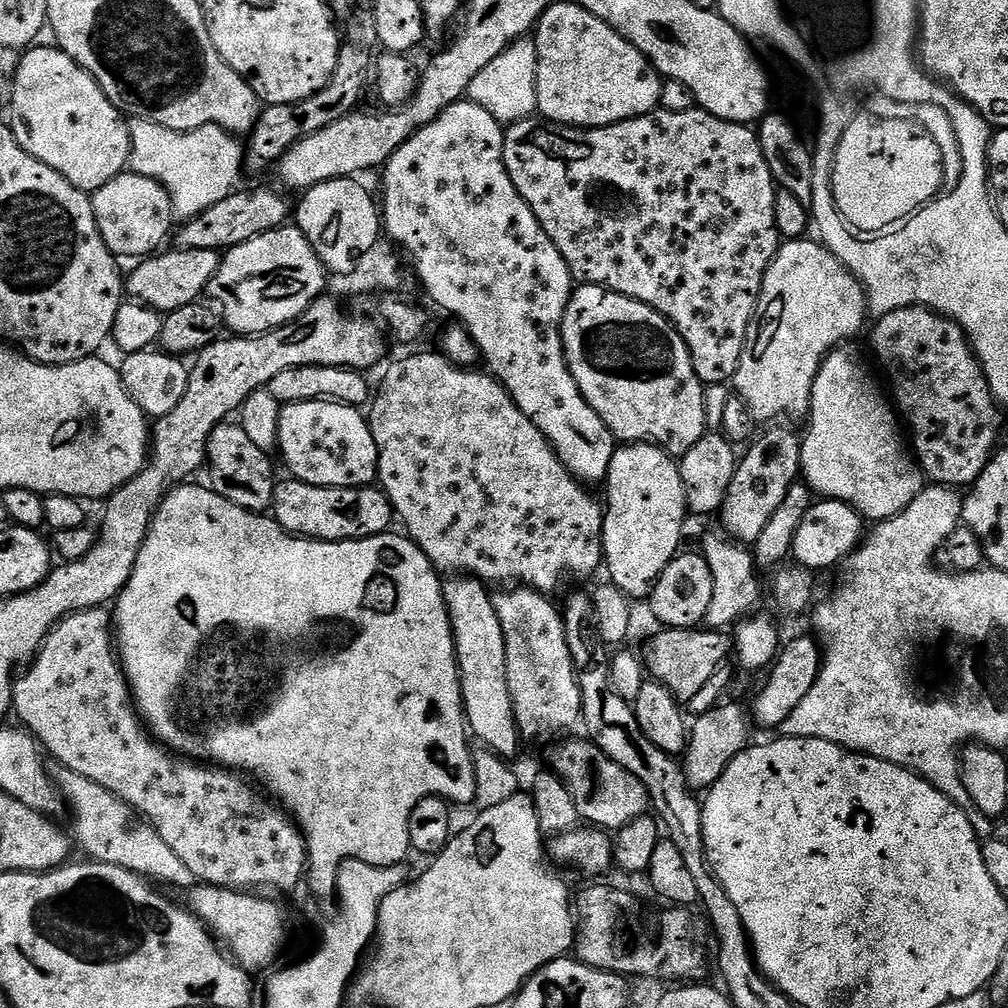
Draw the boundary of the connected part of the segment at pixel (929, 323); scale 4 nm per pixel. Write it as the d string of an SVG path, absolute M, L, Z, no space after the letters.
M899 308L879 317L875 323L872 348L888 375L888 384L892 387L891 399L910 433L910 448L921 472L933 485L953 490L967 489L976 483L994 455L1002 415L967 336L955 320L940 316L931 308Z

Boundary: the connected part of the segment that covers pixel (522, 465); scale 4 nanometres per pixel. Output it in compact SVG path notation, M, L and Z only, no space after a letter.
M439 351L436 352L416 352L413 356L404 356L401 360L396 360L384 372L384 381L380 384L380 393L375 393L374 399L371 401L370 409L372 408L372 416L370 412L370 423L372 425L372 433L374 434L374 442L378 446L378 462L376 470L378 473L378 484L384 493L388 496L388 501L392 503L392 510L397 521L404 523L403 531L406 533L409 540L413 540L417 546L426 554L426 558L430 558L430 562L436 568L436 571L441 574L463 574L466 576L474 576L477 580L484 581L485 585L493 586L492 584L500 584L496 586L527 586L533 588L536 592L545 594L553 594L560 588L560 583L564 580L564 575L568 576L592 576L596 572L596 567L601 567L602 564L602 548L597 541L601 539L604 530L604 508L591 496L589 489L581 484L575 476L571 476L566 470L566 466L558 458L558 454L552 449L552 443L542 434L542 430L538 430L538 426L534 426L534 422L530 422L530 418L526 418L526 414L522 414L522 410L515 402L512 401L512 395L504 388L504 385L496 379L495 376L487 371L472 372L471 367L452 364Z

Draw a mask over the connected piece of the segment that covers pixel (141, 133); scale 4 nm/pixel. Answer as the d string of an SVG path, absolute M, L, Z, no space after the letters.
M133 119L128 129L132 139L131 171L154 178L168 191L173 217L193 220L202 210L214 206L214 202L222 202L222 198L237 191L246 148L217 124L193 132L175 132L149 120Z

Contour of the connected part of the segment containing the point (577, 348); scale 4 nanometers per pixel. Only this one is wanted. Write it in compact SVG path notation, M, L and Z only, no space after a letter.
M582 284L573 291L570 302L564 311L564 320L560 323L560 333L564 339L564 357L568 363L570 374L574 382L578 382L578 390L586 398L586 402L606 422L606 426L612 431L613 436L620 442L647 442L655 444L656 447L664 449L669 456L679 458L694 446L709 431L706 422L706 406L704 405L705 385L700 383L698 374L694 370L694 362L690 358L690 350L686 342L678 334L678 330L660 312L654 311L650 306L638 302L629 296L623 296L617 292L610 291L597 284Z

